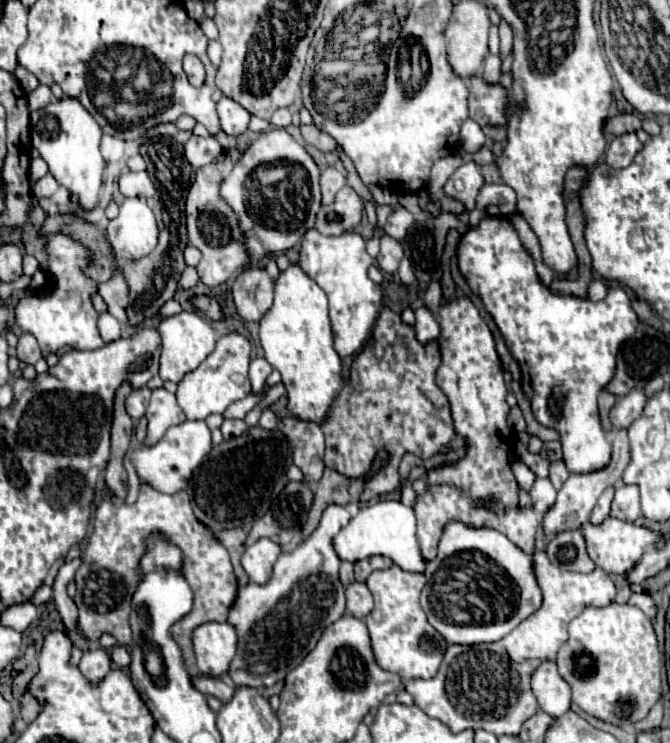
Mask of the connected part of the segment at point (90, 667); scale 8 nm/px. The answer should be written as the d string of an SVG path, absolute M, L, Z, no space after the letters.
M93 649L93 651L85 651L81 657L81 673L91 681L91 683L99 683L111 669L111 657L105 649Z

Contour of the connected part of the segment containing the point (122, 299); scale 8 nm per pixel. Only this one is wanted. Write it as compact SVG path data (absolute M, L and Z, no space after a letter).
M115 271L115 275L109 281L99 283L99 295L105 299L109 313L127 329L125 309L127 309L127 301L129 301L129 287L127 287L121 271Z

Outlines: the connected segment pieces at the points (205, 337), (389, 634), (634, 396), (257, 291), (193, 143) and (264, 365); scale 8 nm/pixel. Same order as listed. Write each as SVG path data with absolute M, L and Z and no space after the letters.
M181 311L179 315L165 317L161 319L157 327L161 335L161 367L159 367L159 377L163 381L173 381L179 383L185 373L197 369L205 357L213 351L215 347L215 331L209 321L199 317L195 311Z
M391 565L389 569L383 571L373 571L367 577L367 587L373 593L375 607L365 617L365 623L371 633L375 659L381 669L401 675L403 681L431 679L437 673L447 649L447 641L427 621L427 615L419 605L419 593L423 585L425 585L423 573L409 573L397 565Z
M631 391L625 397L619 397L613 409L609 411L609 419L615 429L627 429L643 411L645 395L641 391Z
M245 267L233 281L233 301L245 321L259 321L273 305L273 279L261 267Z
M195 137L185 143L185 157L197 169L211 163L221 153L221 145L213 137Z
M257 357L251 361L251 367L249 367L249 381L251 381L251 393L261 393L263 387L265 387L265 379L267 375L271 373L271 365L263 359L263 357Z

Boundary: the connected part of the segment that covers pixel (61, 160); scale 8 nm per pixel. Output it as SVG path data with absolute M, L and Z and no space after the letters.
M63 97L51 101L43 113L55 115L59 127L55 131L41 131L41 127L31 127L31 143L41 153L43 161L49 165L49 171L53 177L65 185L73 195L79 197L79 203L83 209L93 209L97 205L97 195L103 183L103 167L105 161L99 153L99 141L101 141L101 127L91 117L91 113L75 99L75 97Z

